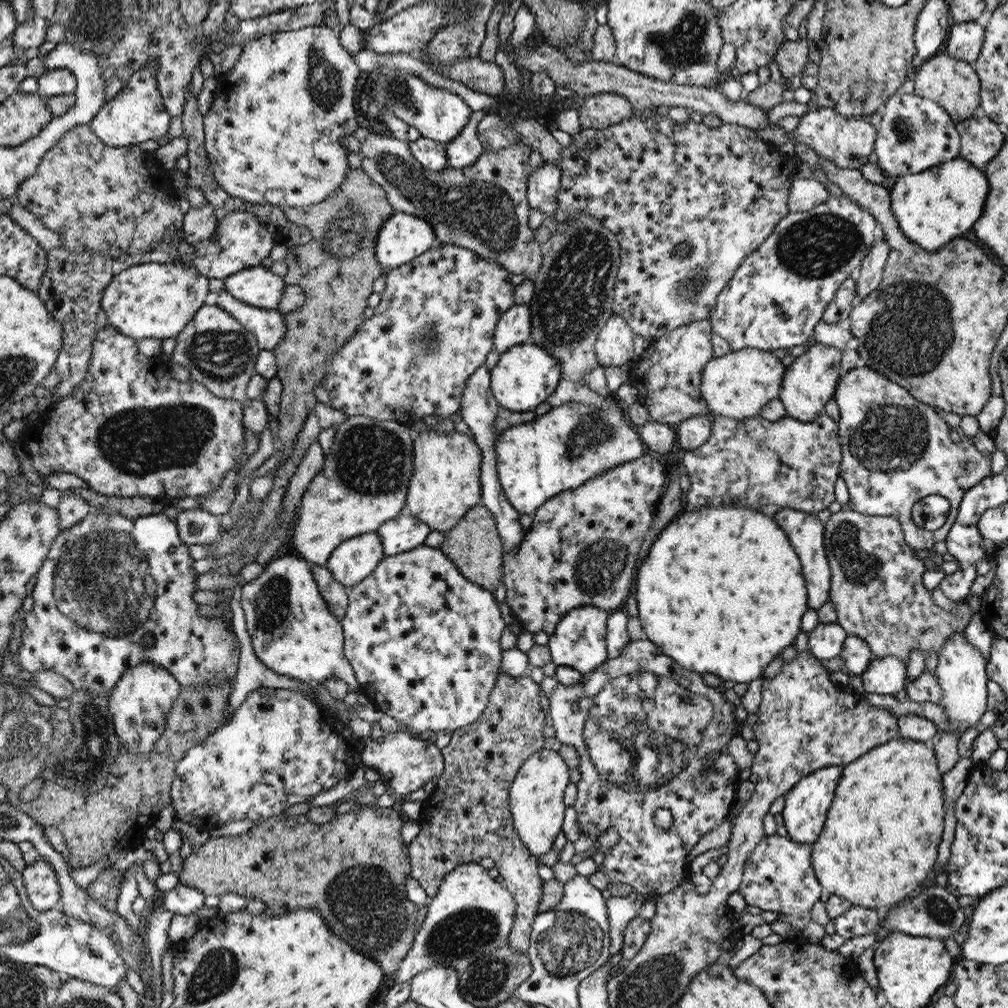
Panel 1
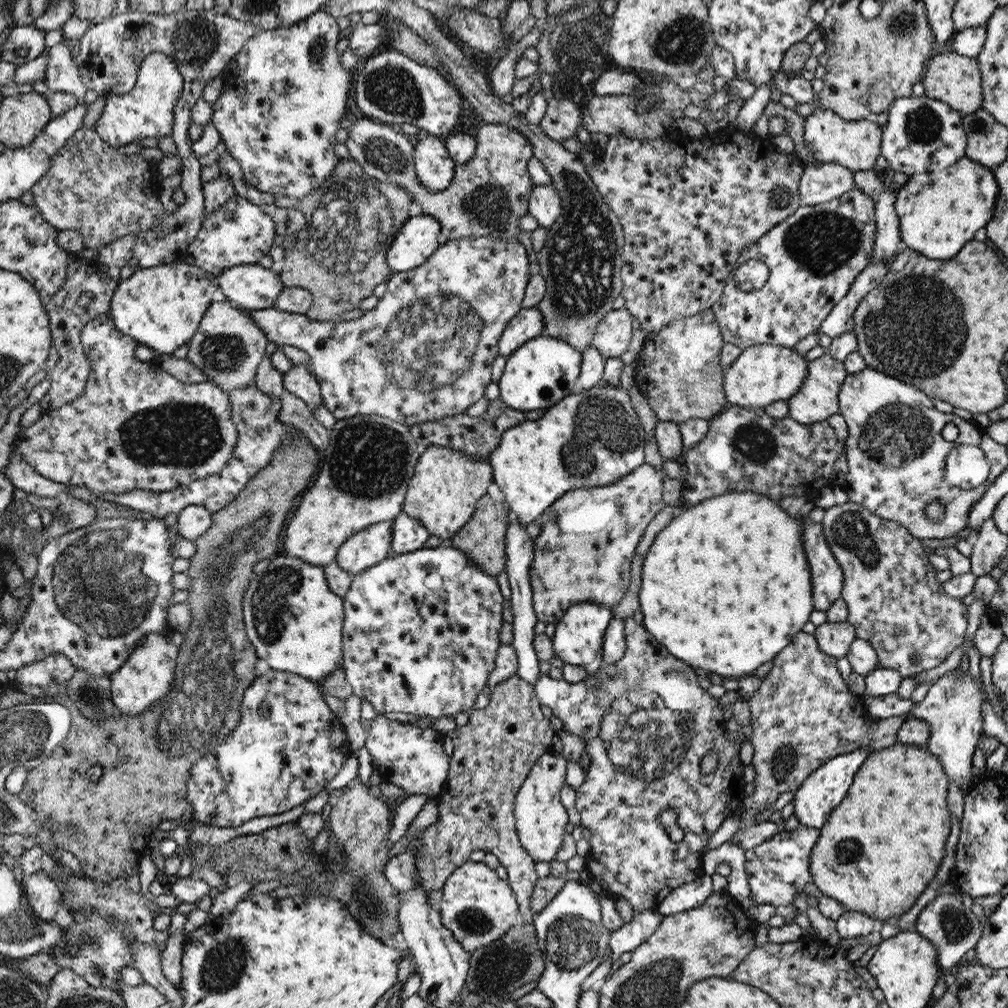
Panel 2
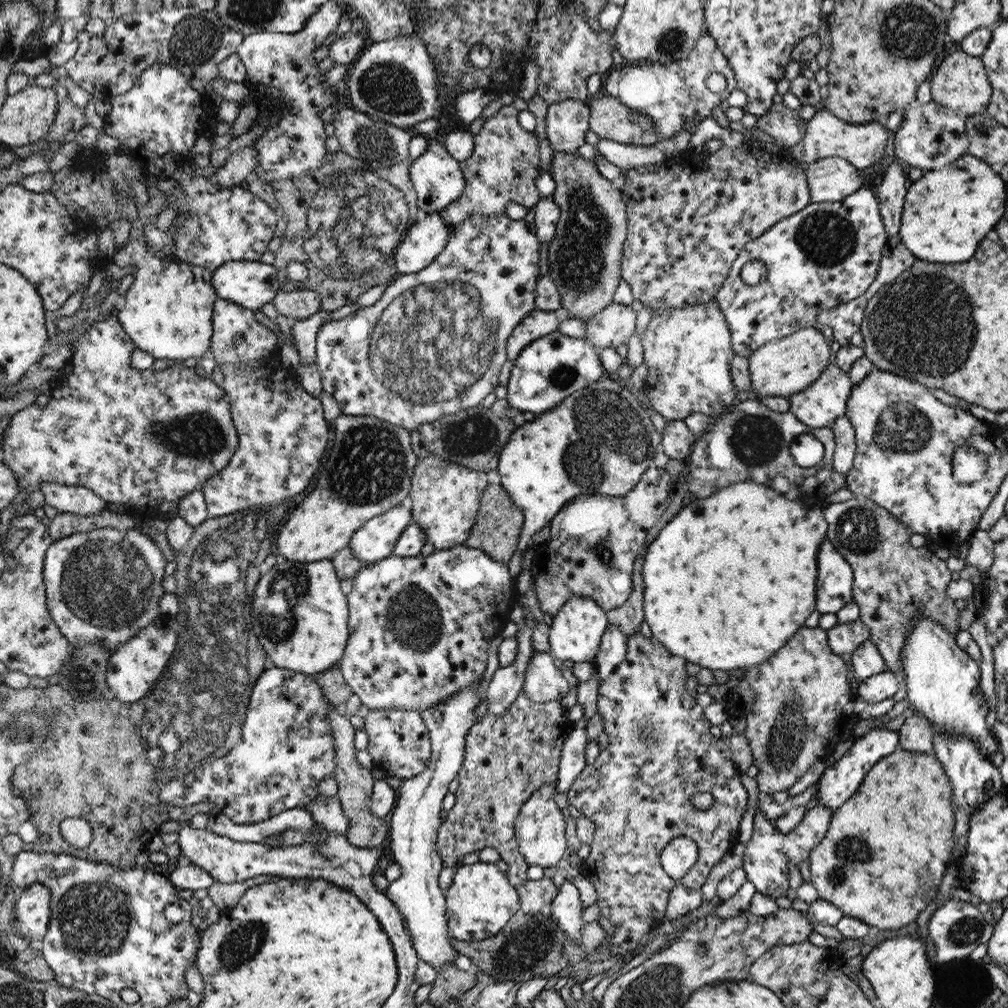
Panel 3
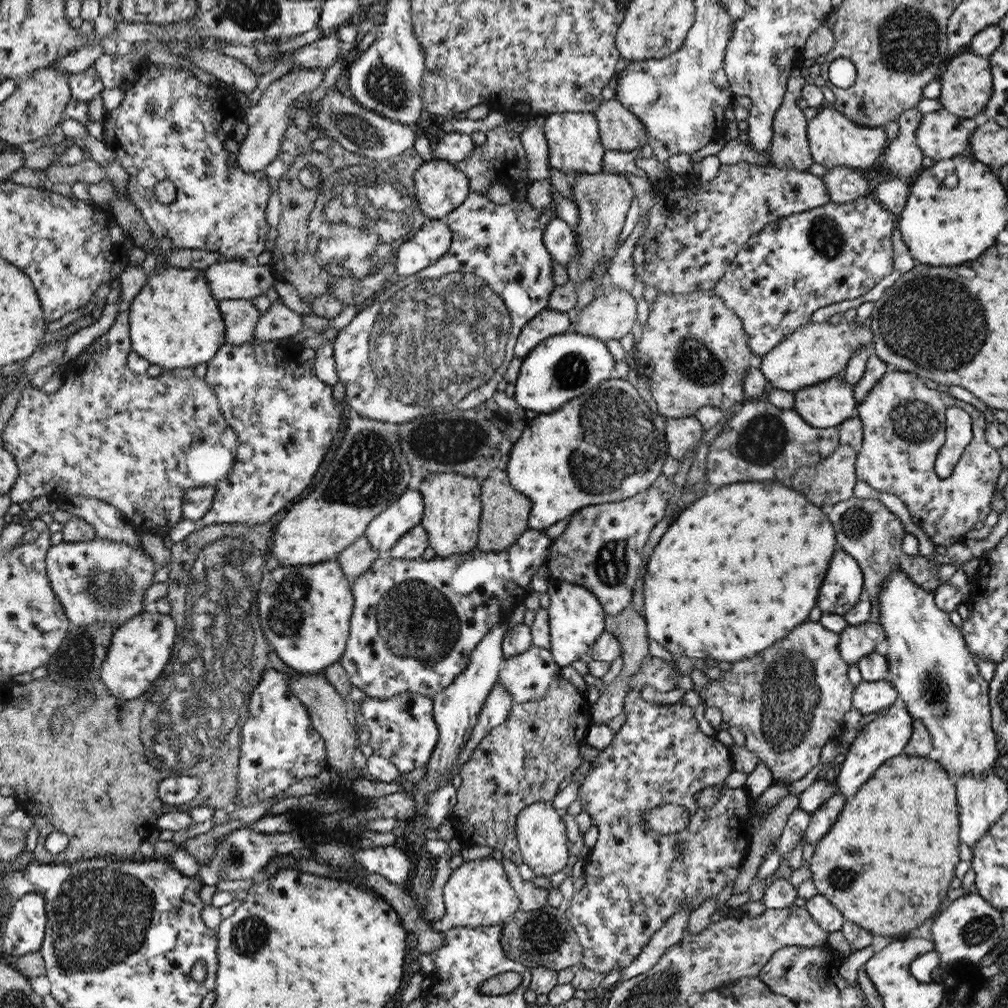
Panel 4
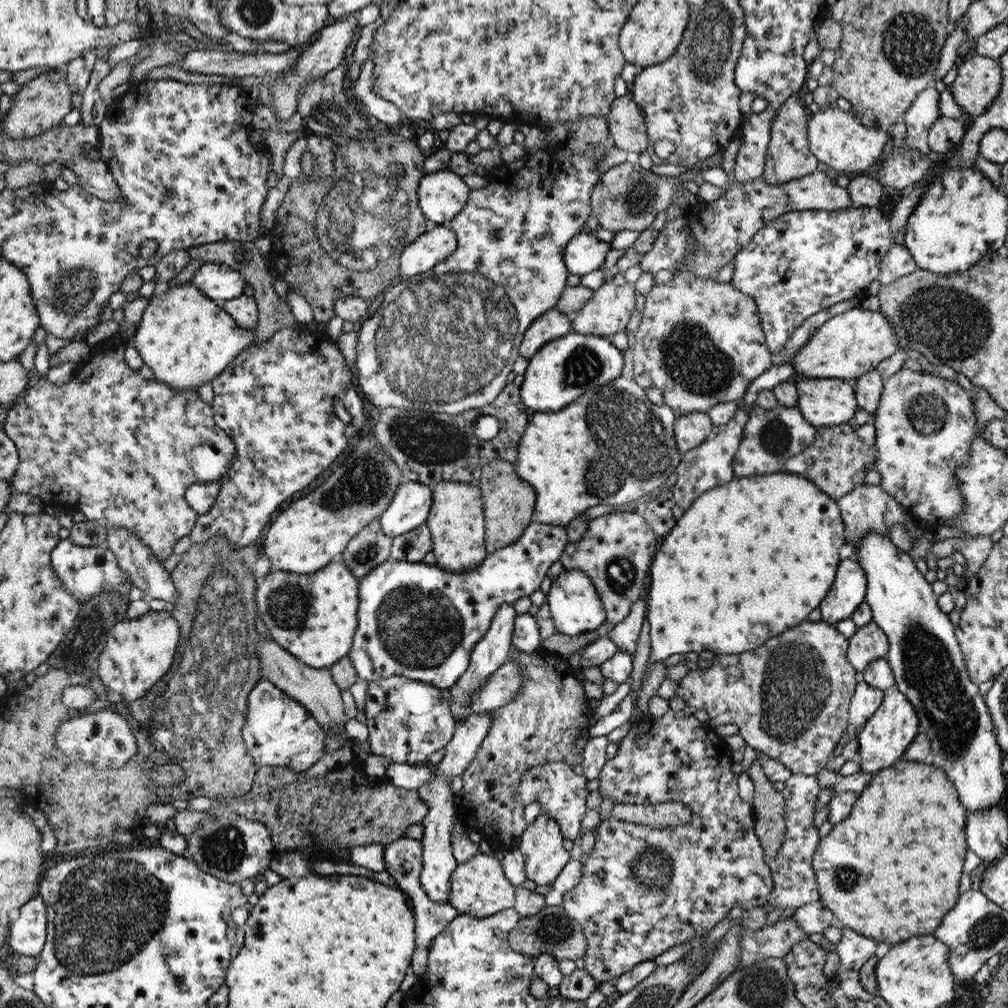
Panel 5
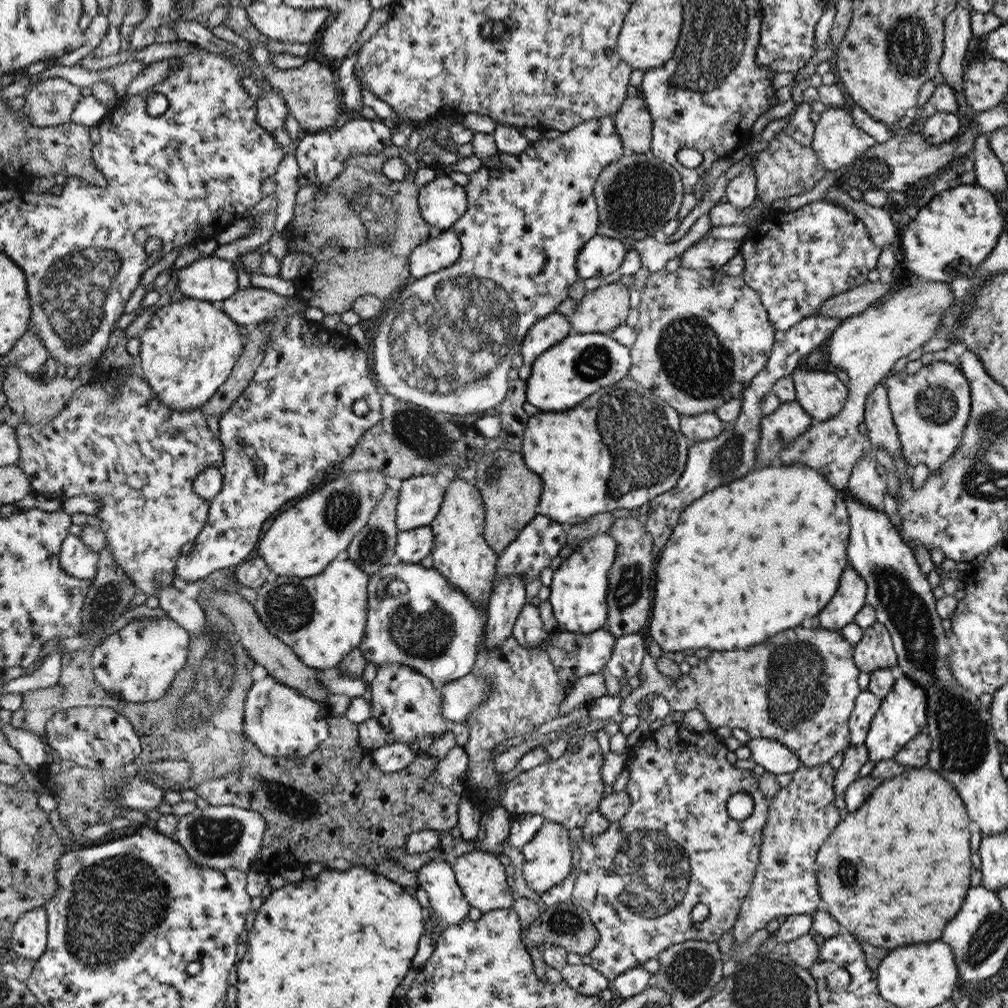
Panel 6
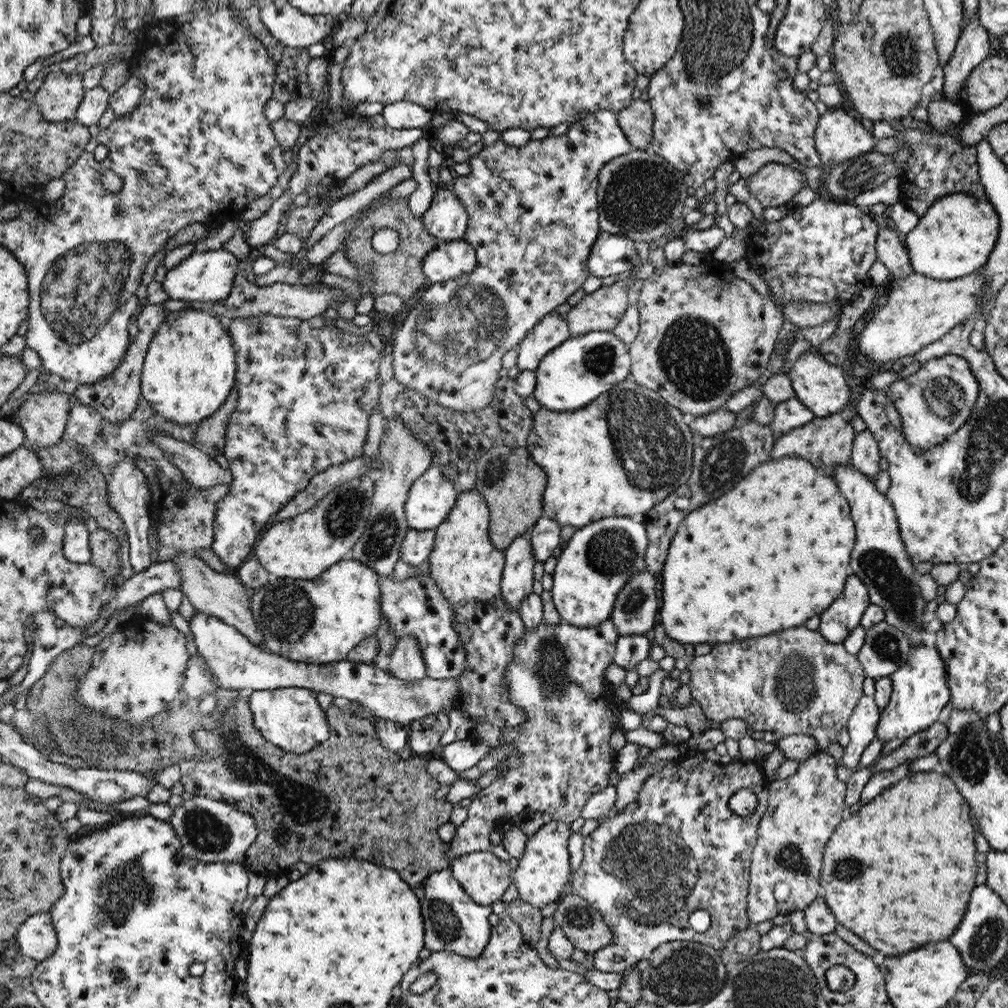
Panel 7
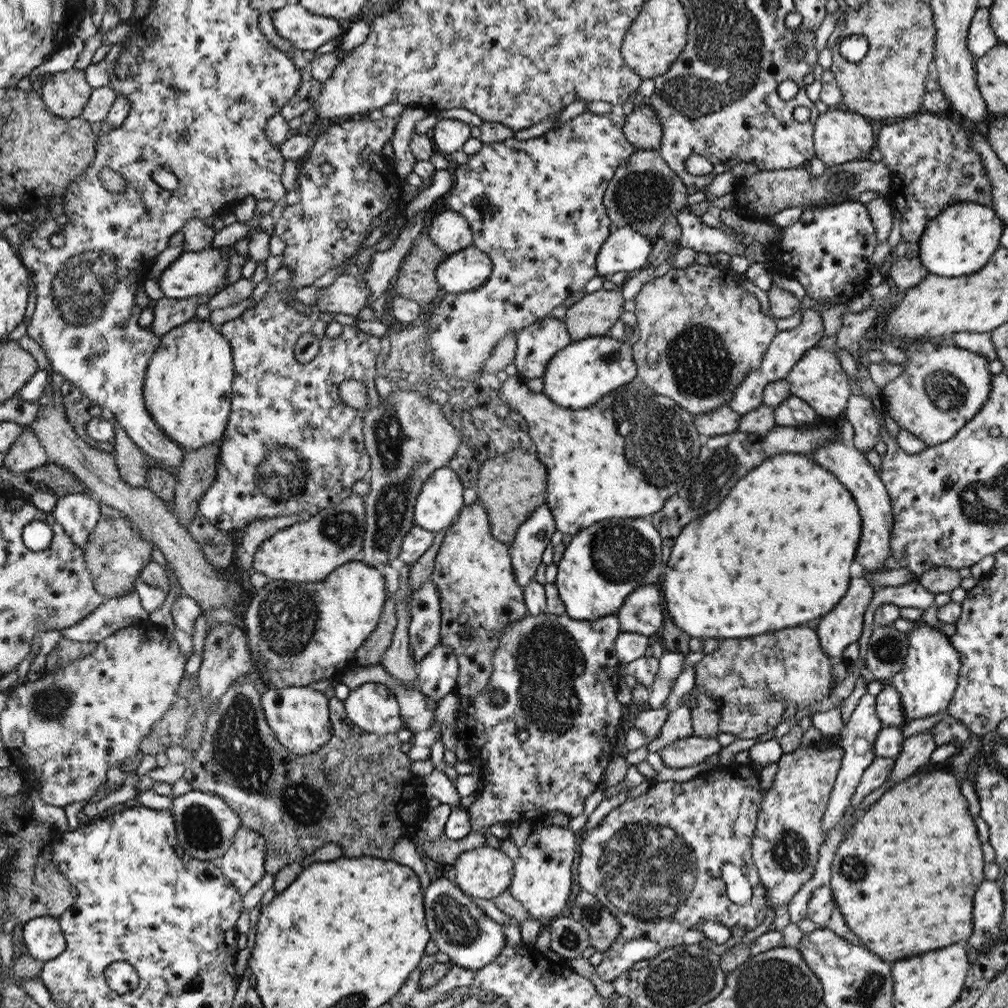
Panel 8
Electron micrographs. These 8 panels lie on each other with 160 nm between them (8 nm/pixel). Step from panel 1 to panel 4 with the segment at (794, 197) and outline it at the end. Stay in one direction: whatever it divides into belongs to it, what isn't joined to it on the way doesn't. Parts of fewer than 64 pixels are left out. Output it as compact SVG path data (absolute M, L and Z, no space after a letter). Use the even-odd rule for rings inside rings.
M846 166L829 168L828 174L821 178L826 183L830 203L846 204L872 194L868 191L868 180L862 178L857 170Z

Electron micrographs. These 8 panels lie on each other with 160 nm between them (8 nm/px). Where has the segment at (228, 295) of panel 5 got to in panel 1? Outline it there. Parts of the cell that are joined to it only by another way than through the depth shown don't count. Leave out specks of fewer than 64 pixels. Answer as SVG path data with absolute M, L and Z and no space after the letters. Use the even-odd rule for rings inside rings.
M263 266L244 268L225 280L225 289L244 304L256 308L277 309L286 282Z

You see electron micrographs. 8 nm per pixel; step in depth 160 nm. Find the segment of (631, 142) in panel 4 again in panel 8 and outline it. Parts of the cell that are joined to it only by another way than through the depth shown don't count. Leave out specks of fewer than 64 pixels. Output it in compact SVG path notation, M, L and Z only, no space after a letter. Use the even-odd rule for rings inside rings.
M647 103L638 107L628 107L627 122L624 123L624 132L627 140L631 141L638 150L660 148L660 138L662 138L663 128L659 118L656 118L657 111L652 109Z

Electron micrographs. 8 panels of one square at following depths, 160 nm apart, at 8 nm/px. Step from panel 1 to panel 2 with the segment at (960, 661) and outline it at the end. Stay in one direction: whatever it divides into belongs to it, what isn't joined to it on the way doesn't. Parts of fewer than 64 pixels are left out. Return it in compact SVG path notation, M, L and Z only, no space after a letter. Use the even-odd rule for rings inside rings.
M957 667L940 676L930 687L924 701L907 712L905 718L919 718L930 725L931 733L926 744L927 750L940 760L950 781L954 781L959 788L964 786L968 790L975 783L976 778L982 774L978 773L970 777L973 755L978 744L978 737L983 730L982 701L984 701L984 694L980 686L976 684L976 680L972 678L969 669L966 669L965 672L967 672L965 675L961 675Z

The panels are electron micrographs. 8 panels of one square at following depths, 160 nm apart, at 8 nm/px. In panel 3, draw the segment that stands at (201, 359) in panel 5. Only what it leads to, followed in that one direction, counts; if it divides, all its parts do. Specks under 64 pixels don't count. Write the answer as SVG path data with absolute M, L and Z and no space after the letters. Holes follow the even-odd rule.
M119 190L114 191L118 213L132 222L129 243L116 251L110 258L120 268L136 266L134 282L126 294L126 304L118 308L117 316L128 336L136 343L136 348L148 352L155 359L184 361L187 358L199 359L211 348L212 304L216 294L212 288L212 271L187 262L168 261L150 256L143 225L148 220L139 218L142 208L137 201L126 199ZM318 311L307 319L291 320L291 327L295 338L295 347L299 352L299 362L310 364L315 361L316 356L316 333L322 323L330 318L330 313Z

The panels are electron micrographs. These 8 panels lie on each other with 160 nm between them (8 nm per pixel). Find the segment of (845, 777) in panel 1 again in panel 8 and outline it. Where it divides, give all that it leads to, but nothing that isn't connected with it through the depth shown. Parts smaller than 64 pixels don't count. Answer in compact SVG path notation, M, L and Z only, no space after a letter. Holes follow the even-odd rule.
M920 770L908 777L901 783L895 783L890 790L865 809L857 822L852 826L852 830L845 834L844 839L840 841L831 864L831 879L829 887L832 889L835 905L843 914L846 924L855 932L861 944L866 948L872 948L872 952L880 952L884 960L902 960L908 958L908 954L922 954L930 952L936 948L952 946L960 940L968 940L972 934L972 898L974 890L980 886L984 878L985 860L983 859L982 843L978 839L978 831L972 815L968 810L968 803L962 793L955 774L947 773L946 770L926 772Z

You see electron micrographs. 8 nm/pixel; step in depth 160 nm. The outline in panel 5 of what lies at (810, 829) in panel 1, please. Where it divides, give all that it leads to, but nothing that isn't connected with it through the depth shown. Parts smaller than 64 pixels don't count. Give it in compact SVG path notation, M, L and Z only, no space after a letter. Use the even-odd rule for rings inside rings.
M893 688L885 694L882 704L857 734L860 771L877 773L891 767L898 759L902 759L918 733L919 720L915 708L908 702L908 697L904 693Z

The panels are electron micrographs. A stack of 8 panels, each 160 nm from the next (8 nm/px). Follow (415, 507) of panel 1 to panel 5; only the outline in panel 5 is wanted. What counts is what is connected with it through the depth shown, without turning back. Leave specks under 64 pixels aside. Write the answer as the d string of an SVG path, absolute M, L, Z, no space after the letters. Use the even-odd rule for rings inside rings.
M440 481L432 486L434 502L427 518L434 539L432 552L436 566L452 572L475 570L487 558L485 549L485 514L483 493L477 483Z

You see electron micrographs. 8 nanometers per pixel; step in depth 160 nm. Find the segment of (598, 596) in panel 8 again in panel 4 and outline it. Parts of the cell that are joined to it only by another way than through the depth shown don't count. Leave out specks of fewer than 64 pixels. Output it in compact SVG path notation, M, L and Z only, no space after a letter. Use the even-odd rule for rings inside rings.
M571 582L551 583L547 589L551 600L549 612L550 649L560 668L587 658L598 636L604 632L604 611L601 601L591 590Z

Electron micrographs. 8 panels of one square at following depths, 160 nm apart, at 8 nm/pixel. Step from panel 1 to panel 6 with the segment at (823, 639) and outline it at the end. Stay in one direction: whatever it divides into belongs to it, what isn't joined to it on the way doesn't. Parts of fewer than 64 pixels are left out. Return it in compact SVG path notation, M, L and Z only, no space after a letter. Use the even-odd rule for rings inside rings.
M876 621L863 632L862 640L853 647L855 664L867 673L878 669L896 668L898 659L896 659L896 651L888 630Z

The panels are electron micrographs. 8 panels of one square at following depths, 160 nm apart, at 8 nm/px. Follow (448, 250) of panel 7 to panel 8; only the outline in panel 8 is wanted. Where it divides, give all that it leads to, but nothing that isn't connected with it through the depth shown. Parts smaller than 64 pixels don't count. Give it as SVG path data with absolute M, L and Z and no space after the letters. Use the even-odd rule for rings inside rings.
M473 244L446 255L438 269L439 284L446 294L474 291L486 284L495 270L491 257Z

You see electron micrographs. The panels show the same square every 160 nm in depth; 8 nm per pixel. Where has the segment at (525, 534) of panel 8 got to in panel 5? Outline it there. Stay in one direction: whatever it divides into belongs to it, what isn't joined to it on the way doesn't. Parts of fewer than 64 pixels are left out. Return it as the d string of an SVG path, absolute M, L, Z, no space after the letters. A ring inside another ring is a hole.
M510 602L505 603L498 612L495 613L494 622L488 628L480 642L476 644L475 650L471 656L471 664L467 672L462 676L459 682L449 689L452 694L451 708L455 717L455 722L465 722L467 716L471 714L472 693L476 693L482 688L491 675L494 675L510 659L511 642L515 635L516 610Z

